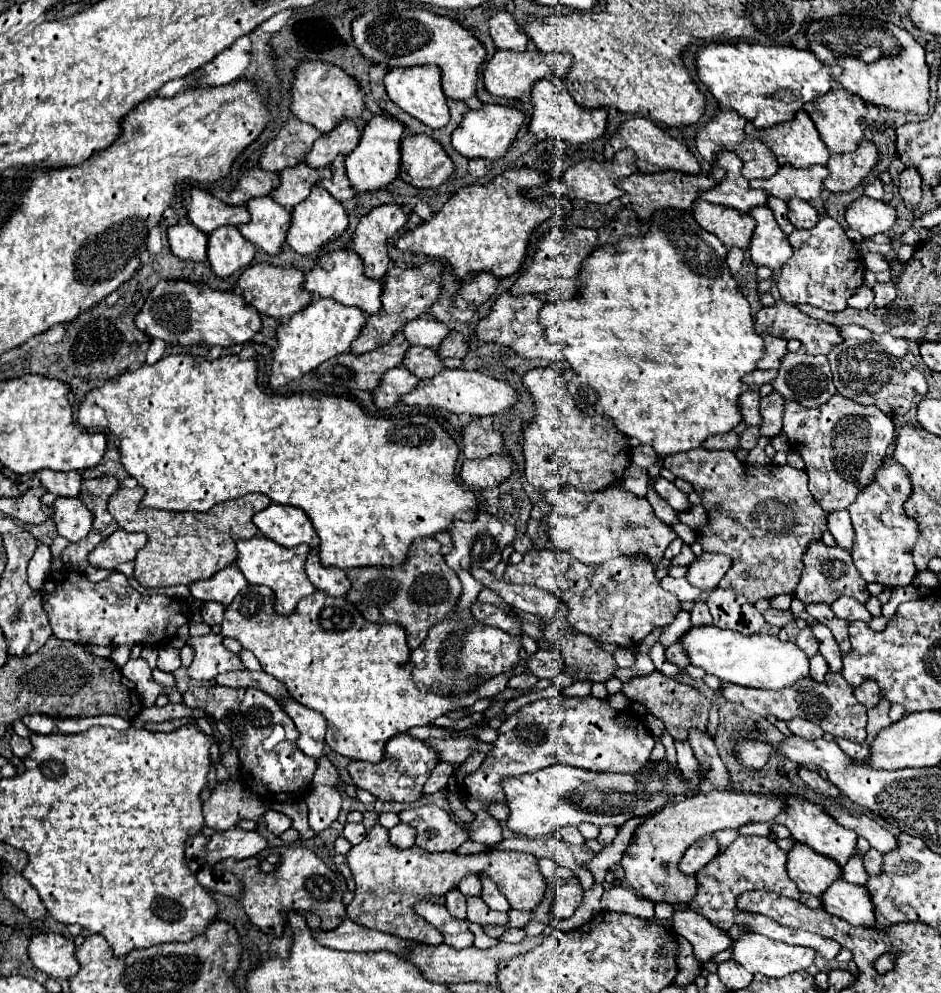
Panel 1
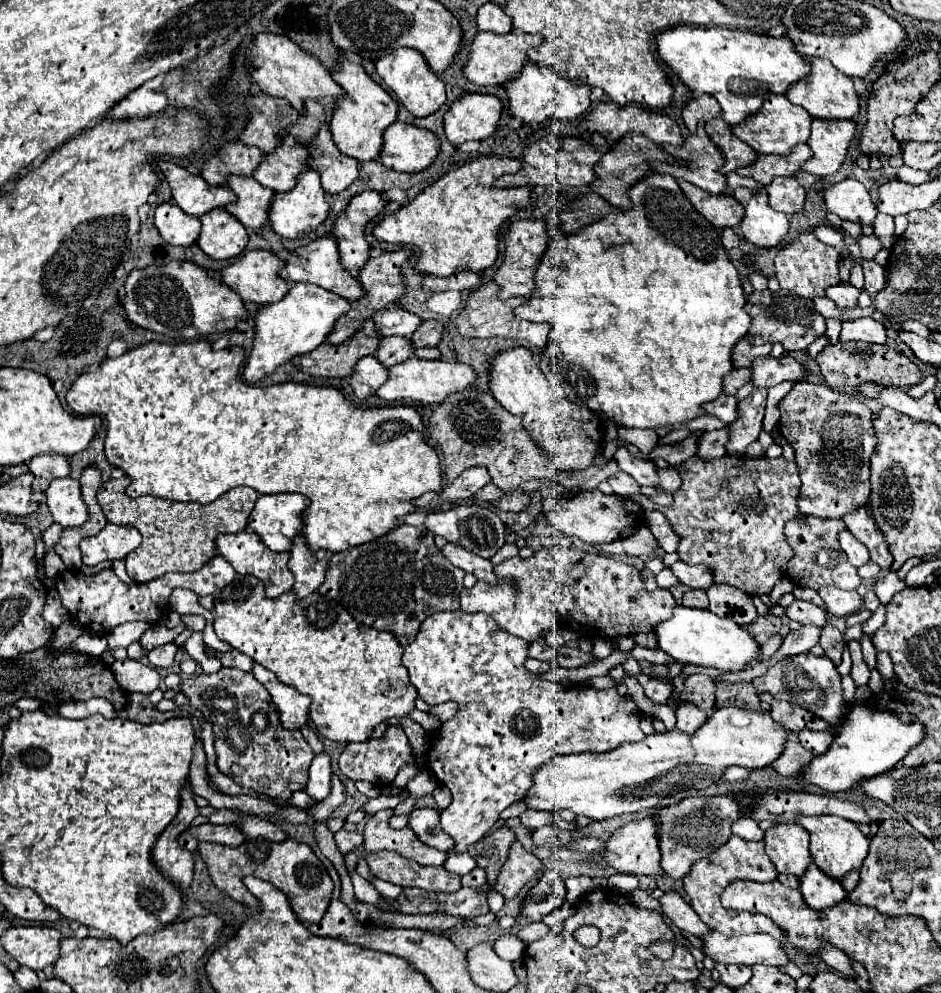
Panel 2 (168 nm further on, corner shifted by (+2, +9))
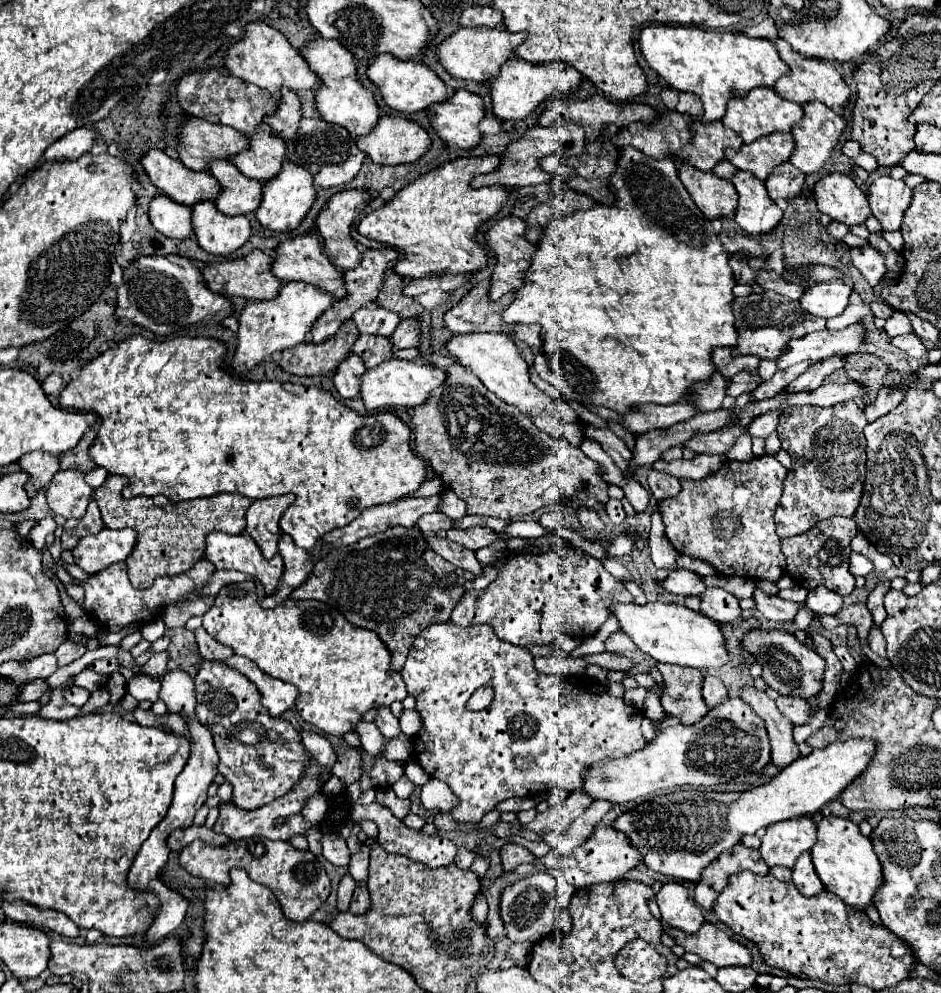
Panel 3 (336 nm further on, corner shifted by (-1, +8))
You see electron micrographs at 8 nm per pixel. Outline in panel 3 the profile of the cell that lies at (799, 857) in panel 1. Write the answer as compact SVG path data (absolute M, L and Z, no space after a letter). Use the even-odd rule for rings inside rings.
M793 818L789 822L775 822L767 826L761 838L761 856L769 868L787 866L791 868L799 854L813 848L817 842L817 830L813 818Z

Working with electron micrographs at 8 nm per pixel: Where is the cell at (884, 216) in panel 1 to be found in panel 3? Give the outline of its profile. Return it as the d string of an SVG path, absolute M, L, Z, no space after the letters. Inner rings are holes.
M833 172L821 178L813 186L813 196L819 212L825 212L833 220L839 220L847 226L863 224L871 214L867 196L847 174Z

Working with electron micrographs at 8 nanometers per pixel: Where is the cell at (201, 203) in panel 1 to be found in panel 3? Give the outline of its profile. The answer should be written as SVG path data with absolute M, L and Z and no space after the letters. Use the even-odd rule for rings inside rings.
M147 150L141 158L151 184L175 202L193 206L201 200L213 200L221 186L207 172L195 172L173 160L163 150Z

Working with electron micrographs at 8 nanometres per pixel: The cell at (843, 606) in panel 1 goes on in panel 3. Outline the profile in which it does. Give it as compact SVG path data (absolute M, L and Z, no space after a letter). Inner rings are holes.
M817 586L809 590L805 606L809 606L815 614L837 614L843 606L843 598L825 586Z

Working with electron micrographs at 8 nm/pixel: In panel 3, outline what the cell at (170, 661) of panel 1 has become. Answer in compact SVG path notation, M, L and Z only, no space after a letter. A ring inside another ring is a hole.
M159 652L159 654L149 658L149 662L141 668L139 674L145 674L149 678L159 678L159 674L163 674L167 670L167 660L169 660L169 654L167 652Z

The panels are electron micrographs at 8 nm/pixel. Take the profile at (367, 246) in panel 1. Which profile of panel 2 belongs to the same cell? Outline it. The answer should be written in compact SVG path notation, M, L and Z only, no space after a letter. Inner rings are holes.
M364 191L356 195L344 213L336 219L336 225L332 229L332 237L338 241L340 249L340 261L342 265L356 275L362 265L370 259L370 245L366 241L364 229L370 223L372 217L376 217L384 209L386 201L382 199L380 193L374 191Z

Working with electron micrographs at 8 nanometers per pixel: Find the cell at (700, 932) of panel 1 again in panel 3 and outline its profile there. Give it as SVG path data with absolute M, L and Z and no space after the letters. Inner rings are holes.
M679 882L663 884L663 888L655 894L655 902L661 910L661 920L673 928L693 934L705 922L701 908L689 898L687 888Z

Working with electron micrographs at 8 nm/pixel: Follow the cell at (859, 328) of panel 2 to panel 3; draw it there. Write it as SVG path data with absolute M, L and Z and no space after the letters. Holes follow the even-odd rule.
M851 324L843 330L821 330L813 334L805 334L805 338L797 338L789 342L787 350L775 360L777 370L783 372L793 364L803 360L823 360L831 354L853 354L863 346L865 328L861 324Z

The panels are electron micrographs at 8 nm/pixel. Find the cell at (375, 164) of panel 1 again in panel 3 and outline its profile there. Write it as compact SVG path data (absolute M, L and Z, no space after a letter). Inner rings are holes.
M315 38L315 42L307 42L301 48L301 56L309 62L311 70L321 80L321 86L315 90L315 106L321 118L347 128L351 136L371 132L379 120L379 108L373 94L367 88L363 88L363 84L357 78L353 54L349 54L349 50L345 50L339 42Z

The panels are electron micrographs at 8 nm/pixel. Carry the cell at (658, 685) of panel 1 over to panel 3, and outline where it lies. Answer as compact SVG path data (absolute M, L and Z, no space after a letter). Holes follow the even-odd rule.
M705 676L703 698L705 698L705 702L707 702L709 708L715 708L717 704L721 704L727 698L725 684L719 678L715 678L715 676Z

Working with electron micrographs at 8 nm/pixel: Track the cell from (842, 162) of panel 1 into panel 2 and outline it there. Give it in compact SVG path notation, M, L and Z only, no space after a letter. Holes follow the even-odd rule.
M814 119L812 135L808 141L810 149L814 151L814 157L806 161L806 165L802 165L802 171L808 171L818 177L834 175L842 167L854 135L856 135L854 121Z

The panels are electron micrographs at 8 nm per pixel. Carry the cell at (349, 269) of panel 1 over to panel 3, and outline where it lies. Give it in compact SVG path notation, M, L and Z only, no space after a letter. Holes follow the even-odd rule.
M303 234L303 236L295 236L289 238L285 242L281 242L275 248L275 262L271 266L271 272L281 280L281 282L291 282L291 280L301 280L307 284L313 284L321 290L331 292L337 300L345 298L345 284L343 284L343 274L341 270L337 270L337 266L333 266L323 250L323 240L319 234Z

